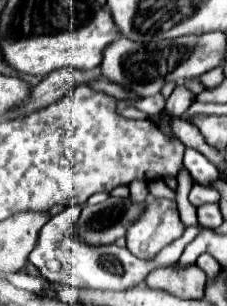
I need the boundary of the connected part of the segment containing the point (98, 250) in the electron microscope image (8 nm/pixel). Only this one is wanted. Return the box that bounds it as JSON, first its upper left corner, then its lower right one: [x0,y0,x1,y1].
[29,206,205,290]

